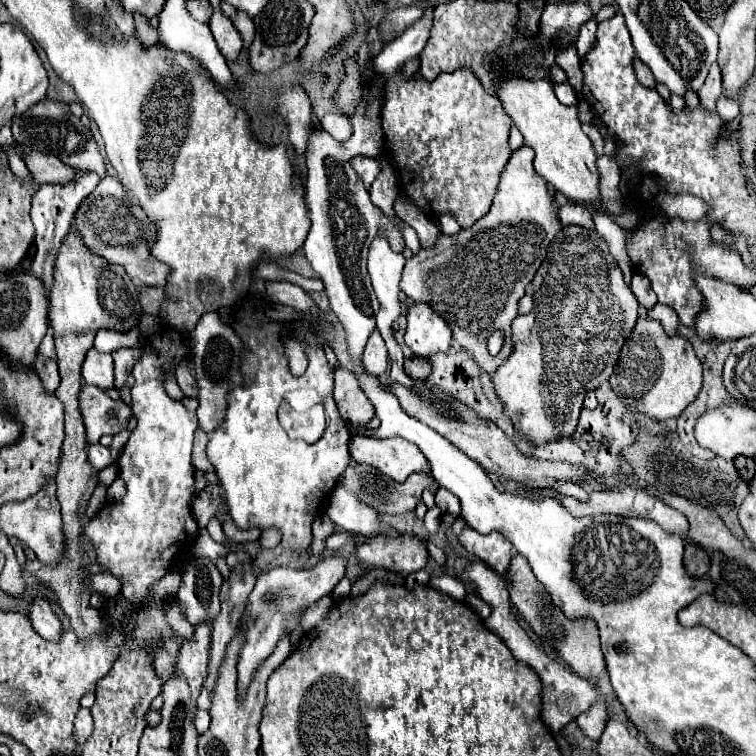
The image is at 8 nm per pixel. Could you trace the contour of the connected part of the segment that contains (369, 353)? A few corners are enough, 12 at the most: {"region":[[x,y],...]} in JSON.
{"region":[[377,330],[361,360],[365,372],[379,376],[387,370],[387,348]]}

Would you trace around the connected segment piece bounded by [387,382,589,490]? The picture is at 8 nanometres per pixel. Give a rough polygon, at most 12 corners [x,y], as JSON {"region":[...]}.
{"region":[[427,382],[387,390],[487,474],[533,490],[589,470],[523,454],[493,422]]}

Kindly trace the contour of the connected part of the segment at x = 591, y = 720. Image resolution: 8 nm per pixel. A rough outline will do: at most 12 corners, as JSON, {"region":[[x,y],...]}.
{"region":[[595,704],[577,718],[587,738],[597,742],[605,730],[605,704]]}

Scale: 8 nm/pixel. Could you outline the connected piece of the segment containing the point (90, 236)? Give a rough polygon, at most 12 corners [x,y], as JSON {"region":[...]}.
{"region":[[113,176],[75,212],[85,248],[165,288],[153,224]]}

